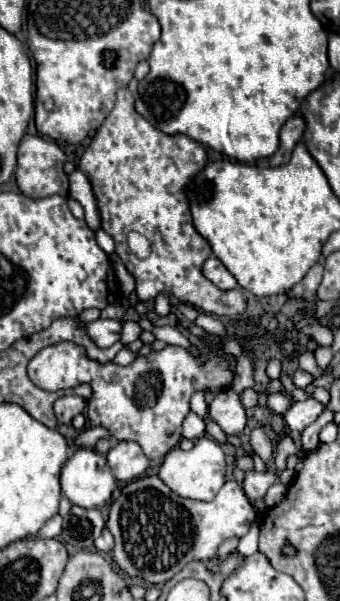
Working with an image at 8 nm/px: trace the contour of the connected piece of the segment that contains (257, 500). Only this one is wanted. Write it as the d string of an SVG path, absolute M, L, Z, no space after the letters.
M283 470L283 472L265 472L265 474L259 474L259 472L247 472L245 476L245 482L243 482L243 488L245 488L245 494L247 498L251 500L251 504L255 506L255 510L259 514L263 514L267 510L265 506L265 492L271 484L280 482L284 485L293 483L295 479L295 470Z

